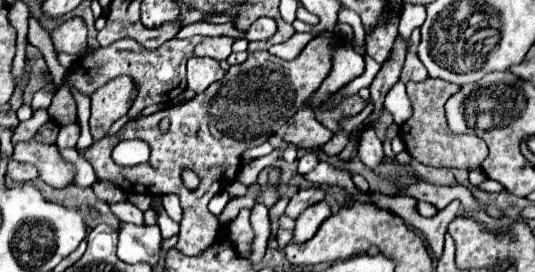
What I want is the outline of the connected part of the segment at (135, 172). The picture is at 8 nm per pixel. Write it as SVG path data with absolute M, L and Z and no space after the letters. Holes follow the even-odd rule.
M336 34L330 38L314 36L300 52L300 56L290 62L272 56L268 52L250 52L246 62L230 66L230 70L224 74L222 80L210 84L202 94L198 94L190 102L162 108L150 116L132 120L126 126L122 126L118 134L94 142L92 148L82 152L82 156L94 166L96 176L100 180L110 180L114 186L122 190L130 190L132 184L132 192L140 192L140 194L144 192L178 194L184 216L180 222L176 250L180 250L186 256L198 256L216 242L222 228L218 218L208 210L210 198L236 180L240 168L240 154L248 148L264 144L272 134L276 134L282 126L286 126L288 120L300 108L300 104L320 88L320 84L324 82L324 78L332 68L332 48L338 44L342 44L342 40ZM186 116L198 118L198 132L194 136L182 132L182 120ZM162 118L170 120L168 132L160 130ZM128 138L140 138L150 144L152 154L148 162L132 168L124 168L112 160L110 156L112 148L120 140L128 140ZM180 168L192 168L200 176L202 182L198 190L190 192L180 182Z

